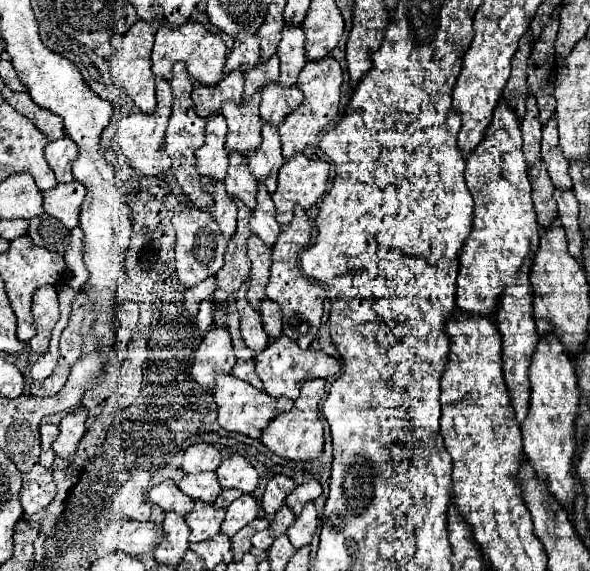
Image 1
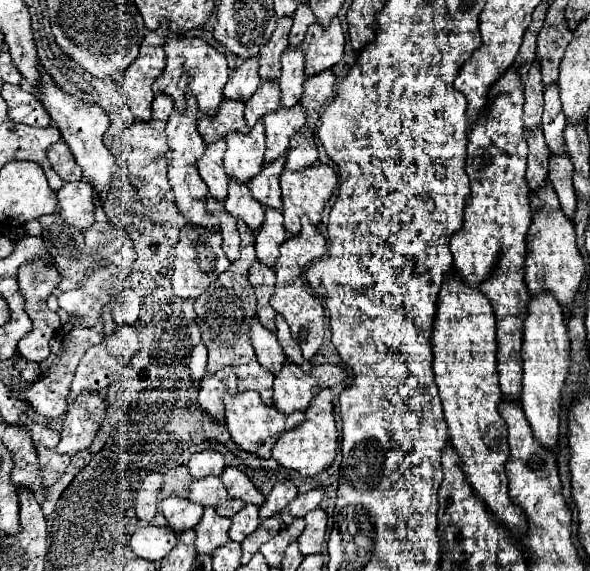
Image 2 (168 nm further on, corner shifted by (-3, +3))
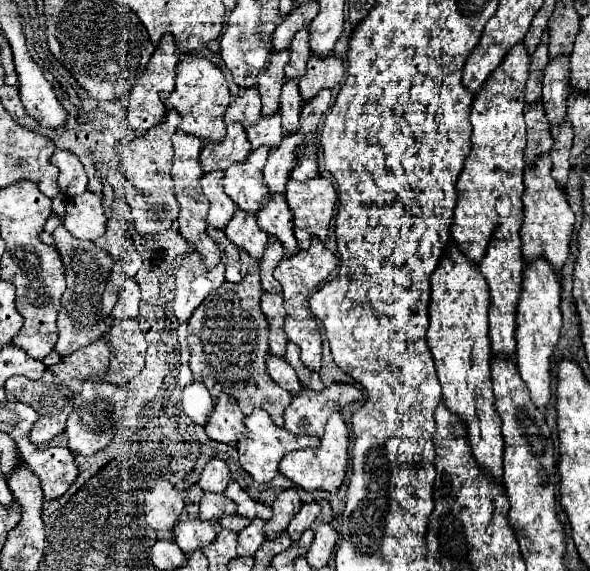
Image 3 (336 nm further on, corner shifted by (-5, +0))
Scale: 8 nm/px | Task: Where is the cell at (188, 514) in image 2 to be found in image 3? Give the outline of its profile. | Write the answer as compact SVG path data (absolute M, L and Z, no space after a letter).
M182 520L180 526L174 526L176 532L176 544L184 554L192 554L196 550L202 550L204 546L210 546L216 540L216 528L210 522L202 520Z

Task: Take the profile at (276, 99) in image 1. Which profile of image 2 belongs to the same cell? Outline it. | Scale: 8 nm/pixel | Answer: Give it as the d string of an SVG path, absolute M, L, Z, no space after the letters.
M296 103L294 107L278 107L276 111L266 113L266 153L264 163L286 153L290 137L306 123L306 109Z

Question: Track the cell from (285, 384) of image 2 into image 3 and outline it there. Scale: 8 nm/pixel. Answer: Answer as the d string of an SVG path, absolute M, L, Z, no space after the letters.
M332 384L322 392L294 394L288 410L284 412L286 430L292 434L306 434L322 438L326 420L332 412L340 412L352 402L362 400L362 392L350 384Z

